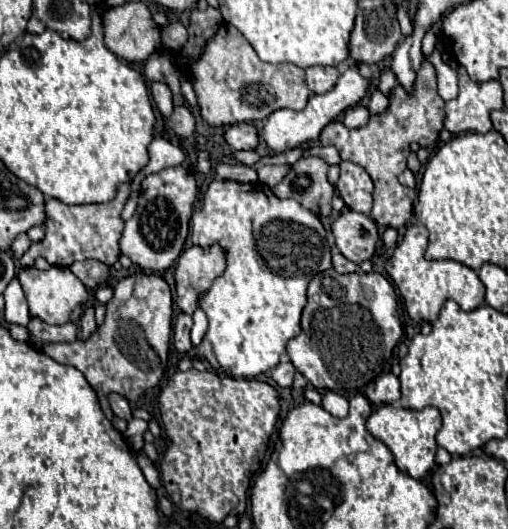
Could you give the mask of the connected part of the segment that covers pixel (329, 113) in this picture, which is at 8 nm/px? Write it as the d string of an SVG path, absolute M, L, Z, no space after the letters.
M351 64L337 80L337 84L333 86L333 90L325 92L325 94L313 94L307 102L307 106L301 110L301 112L295 112L295 110L275 110L273 114L267 116L265 124L263 124L263 140L267 142L269 150L273 150L275 154L281 154L281 152L289 152L297 146L303 146L305 142L309 140L317 140L317 136L321 134L321 130L333 122L343 110L355 106L367 92L369 88L369 78L361 76L359 74L359 68L355 64Z

